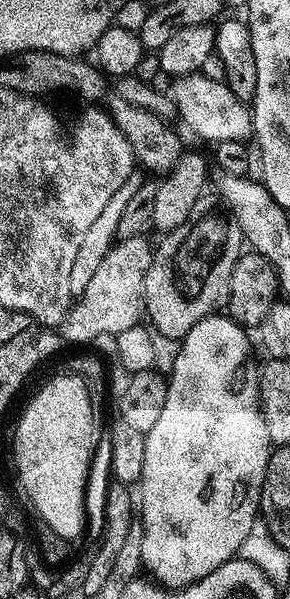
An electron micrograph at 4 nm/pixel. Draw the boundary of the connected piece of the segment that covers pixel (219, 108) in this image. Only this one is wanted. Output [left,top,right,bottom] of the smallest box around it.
[172,72,254,144]

